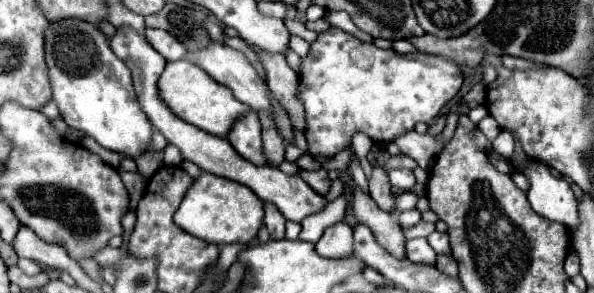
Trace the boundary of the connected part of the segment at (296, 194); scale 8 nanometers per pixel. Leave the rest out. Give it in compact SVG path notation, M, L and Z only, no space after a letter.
M118 26L116 34L110 40L110 48L116 52L118 58L122 58L128 64L128 68L132 72L132 84L134 84L134 90L138 94L138 102L140 102L142 112L148 116L152 126L158 132L162 132L162 136L180 150L184 160L194 162L196 166L200 166L202 170L206 170L210 174L216 174L216 176L246 184L250 190L254 190L258 194L260 200L276 204L276 208L282 212L282 216L286 220L292 220L292 222L302 222L306 216L310 216L314 212L320 212L326 206L326 200L318 192L314 192L304 180L300 180L298 174L288 176L288 174L280 172L276 166L256 166L256 164L244 160L242 156L238 156L238 152L230 146L230 142L226 138L212 136L212 134L208 134L208 132L204 132L200 128L194 128L186 120L178 118L166 106L166 102L160 98L158 78L166 68L166 60L164 60L162 54L158 54L148 44L144 34L140 34L138 30L134 30L130 26Z

